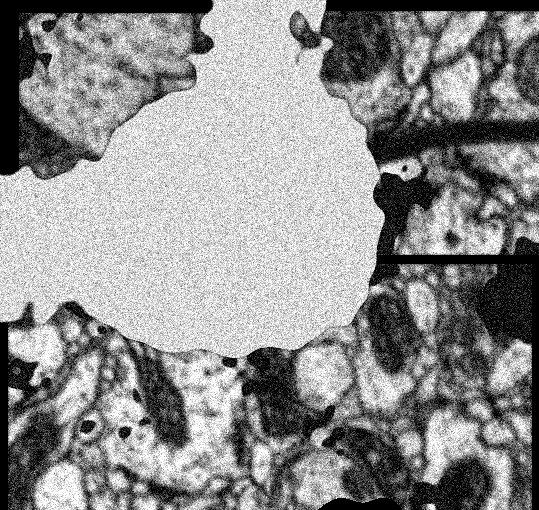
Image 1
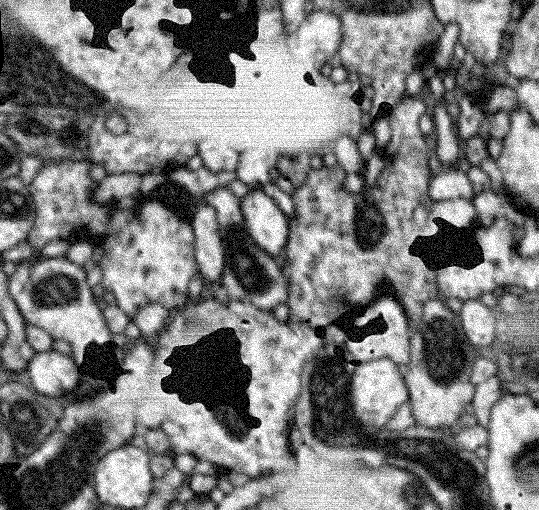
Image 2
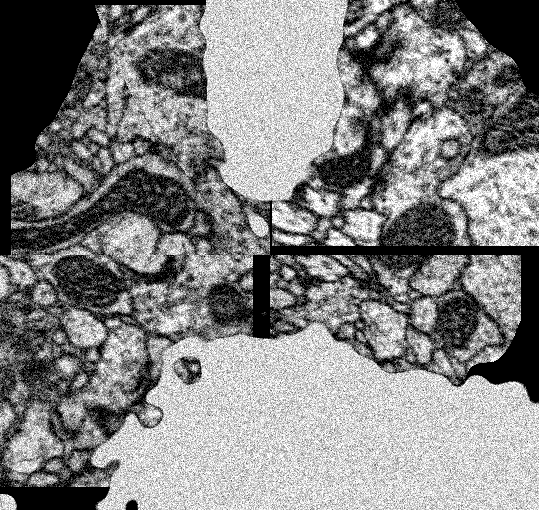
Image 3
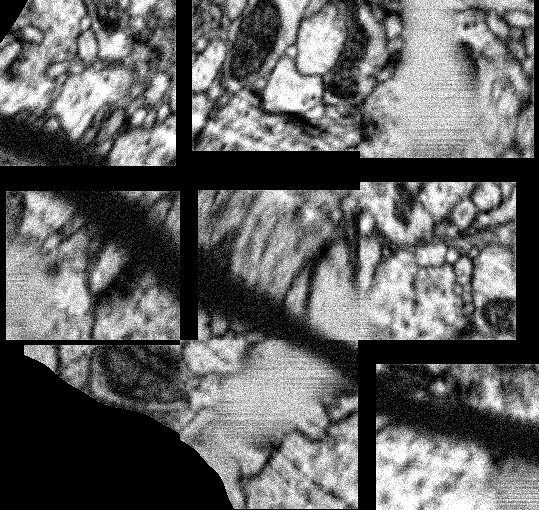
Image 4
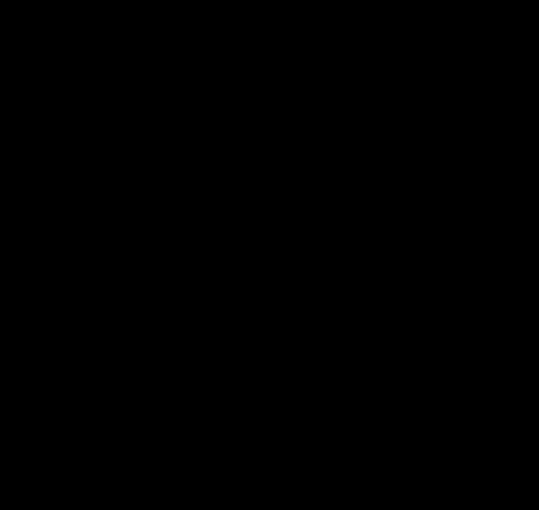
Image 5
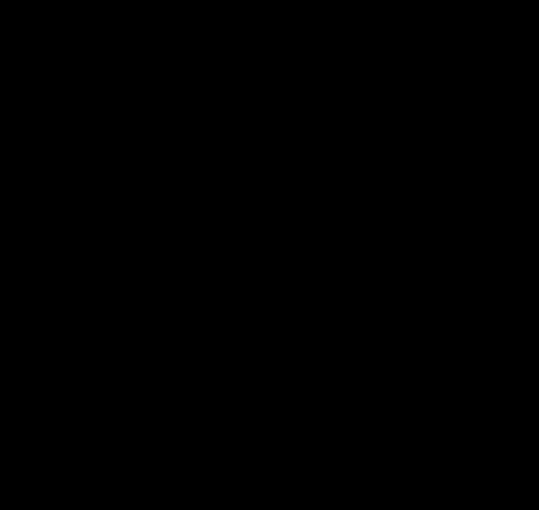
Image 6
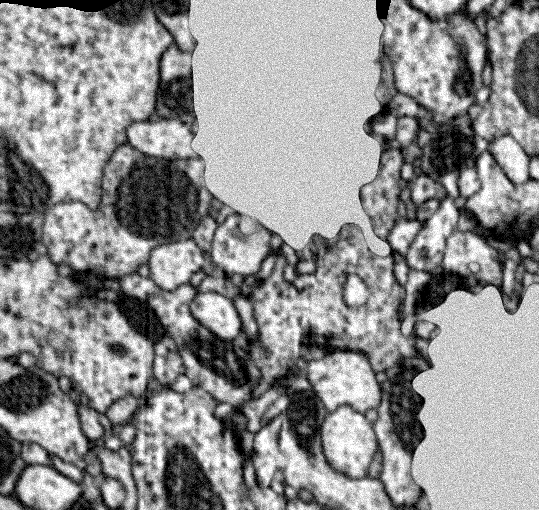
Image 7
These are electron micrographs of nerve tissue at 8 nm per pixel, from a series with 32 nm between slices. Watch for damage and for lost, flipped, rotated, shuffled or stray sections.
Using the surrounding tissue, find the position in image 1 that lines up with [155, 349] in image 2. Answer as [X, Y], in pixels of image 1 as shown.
[101, 355]

